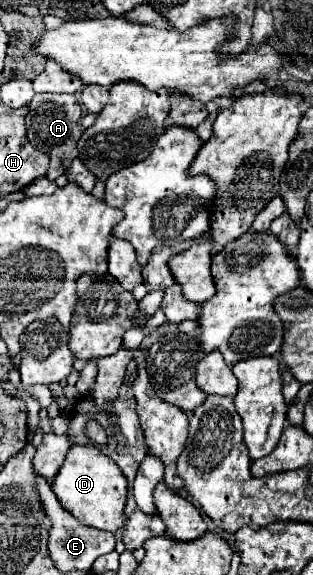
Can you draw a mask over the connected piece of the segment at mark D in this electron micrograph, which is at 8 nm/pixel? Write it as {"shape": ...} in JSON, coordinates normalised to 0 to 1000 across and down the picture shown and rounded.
{"shape":[[[236,772],[211,790],[211,800],[179,831],[166,835],[166,849],[204,883],[217,883],[262,911],[345,925],[371,925],[396,915],[396,880],[409,859],[403,831],[383,814],[307,776]]]}

